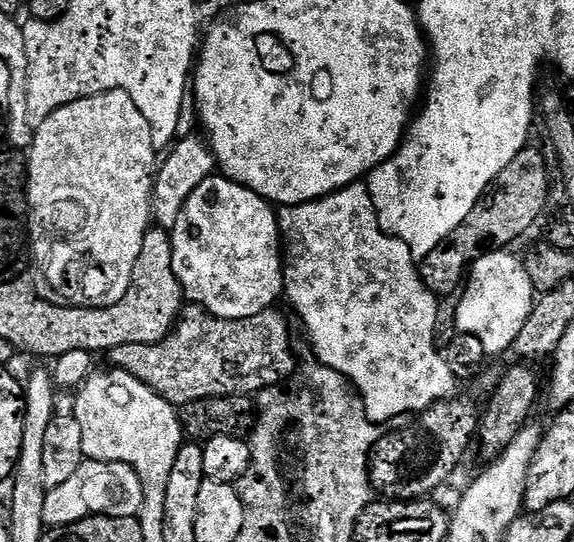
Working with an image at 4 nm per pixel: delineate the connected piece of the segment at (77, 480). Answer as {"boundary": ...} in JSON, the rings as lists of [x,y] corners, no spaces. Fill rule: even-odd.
{"boundary":[[[83,459],[81,466],[60,486],[49,489],[40,504],[43,525],[65,526],[89,516],[137,517],[142,511],[142,483],[132,466],[120,462]]]}

